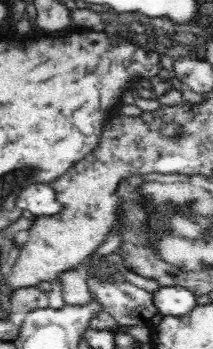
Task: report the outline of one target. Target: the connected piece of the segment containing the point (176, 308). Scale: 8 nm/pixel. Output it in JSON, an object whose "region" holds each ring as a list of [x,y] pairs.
{"region":[[[161,285],[152,295],[157,312],[163,316],[181,317],[197,307],[195,295],[183,287]]]}

